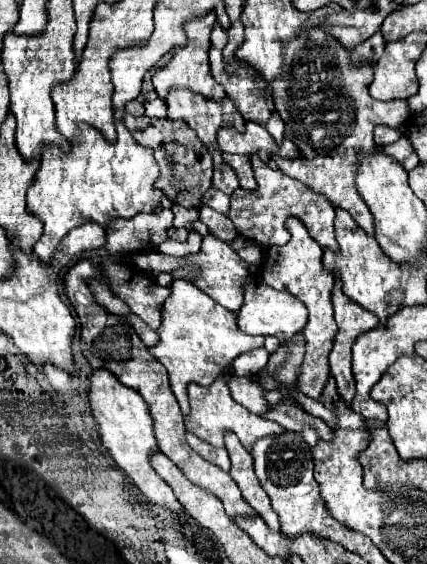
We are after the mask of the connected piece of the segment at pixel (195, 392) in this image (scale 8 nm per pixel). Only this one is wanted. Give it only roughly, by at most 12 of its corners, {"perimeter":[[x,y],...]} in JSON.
{"perimeter":[[225,377],[187,387],[185,429],[213,447],[245,449],[283,431],[235,403]]}

